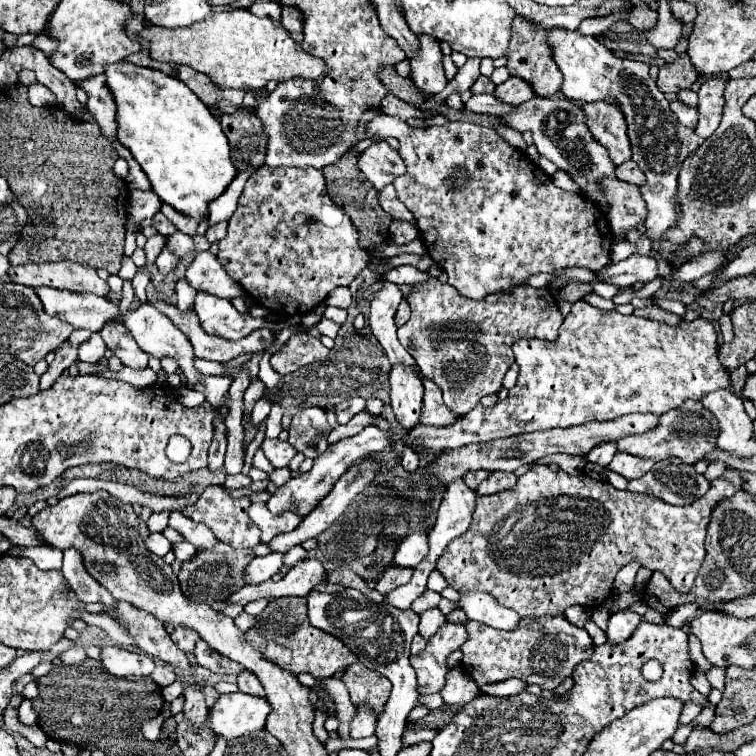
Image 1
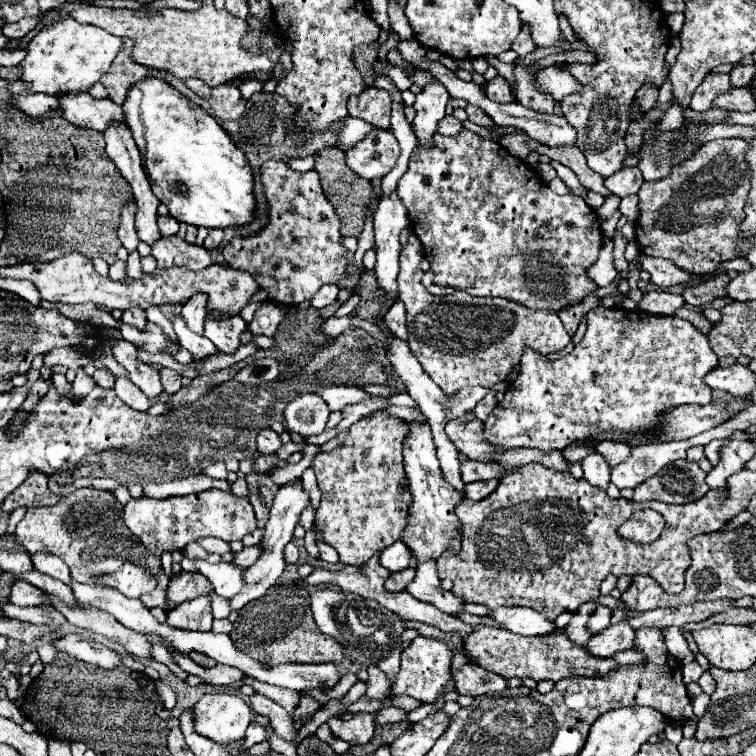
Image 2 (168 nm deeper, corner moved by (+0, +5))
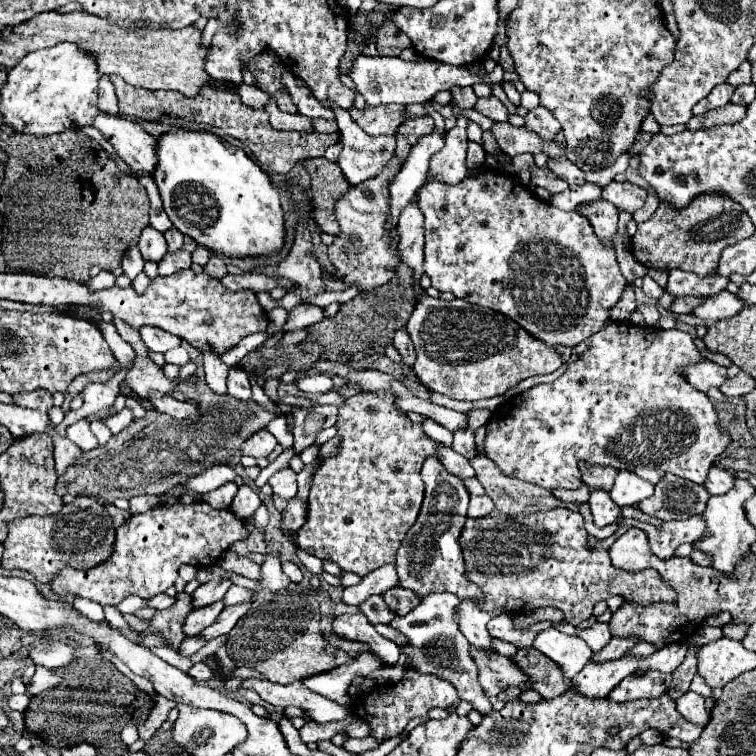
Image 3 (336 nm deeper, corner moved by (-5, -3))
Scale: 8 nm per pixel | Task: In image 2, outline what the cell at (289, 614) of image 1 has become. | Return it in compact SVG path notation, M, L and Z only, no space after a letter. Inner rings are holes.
M274 584L262 598L246 604L236 618L230 638L238 644L242 652L260 660L266 666L286 662L338 664L344 660L342 646L316 628L308 604L308 590L300 584Z

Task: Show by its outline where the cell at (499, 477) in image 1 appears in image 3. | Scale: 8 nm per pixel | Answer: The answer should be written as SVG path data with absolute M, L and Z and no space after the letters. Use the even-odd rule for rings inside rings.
M485 494L483 496L471 496L469 508L467 508L467 518L485 518L493 510L493 500L489 500Z

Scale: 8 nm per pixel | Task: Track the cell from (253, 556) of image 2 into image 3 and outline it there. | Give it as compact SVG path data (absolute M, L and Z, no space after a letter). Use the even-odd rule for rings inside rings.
M213 580L213 582L207 582L207 584L199 586L191 594L193 608L203 608L203 606L209 606L209 604L221 600L225 596L225 592L227 592L229 586L231 586L229 580Z

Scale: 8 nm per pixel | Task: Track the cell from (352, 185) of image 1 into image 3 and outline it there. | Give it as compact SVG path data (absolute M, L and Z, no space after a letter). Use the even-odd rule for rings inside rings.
M309 158L303 162L303 166L311 176L313 220L321 232L335 236L339 228L333 216L333 204L337 202L337 196L349 190L349 182L345 180L341 168L325 158Z

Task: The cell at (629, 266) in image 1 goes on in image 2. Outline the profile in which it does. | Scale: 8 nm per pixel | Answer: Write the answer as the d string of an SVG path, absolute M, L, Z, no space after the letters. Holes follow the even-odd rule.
M642 254L642 270L650 274L650 282L654 282L658 288L668 288L686 282L692 276L682 268L676 268L676 264L672 264L670 260L656 260L644 254Z

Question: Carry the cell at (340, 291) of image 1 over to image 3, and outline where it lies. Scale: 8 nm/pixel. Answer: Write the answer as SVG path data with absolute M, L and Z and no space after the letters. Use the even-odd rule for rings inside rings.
M299 304L299 306L295 306L295 308L289 312L287 322L283 324L283 330L285 330L285 332L293 332L293 330L299 330L299 328L309 328L311 324L317 324L319 320L323 320L319 306Z

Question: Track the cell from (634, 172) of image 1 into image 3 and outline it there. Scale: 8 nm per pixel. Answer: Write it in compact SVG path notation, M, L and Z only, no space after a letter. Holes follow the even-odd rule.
M611 182L603 188L603 198L609 200L617 210L633 214L639 210L647 200L647 190L633 186L629 182Z

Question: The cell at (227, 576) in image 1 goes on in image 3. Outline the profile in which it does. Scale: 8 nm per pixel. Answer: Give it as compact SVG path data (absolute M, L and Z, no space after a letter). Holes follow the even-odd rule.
M179 592L177 594L177 602L171 608L161 610L161 612L157 612L153 616L149 628L145 630L145 636L147 634L165 636L165 638L169 638L173 650L177 652L179 644L185 640L185 636L181 634L181 630L183 630L183 622L185 622L185 618L187 618L189 612L191 612L191 608L189 608L189 594Z

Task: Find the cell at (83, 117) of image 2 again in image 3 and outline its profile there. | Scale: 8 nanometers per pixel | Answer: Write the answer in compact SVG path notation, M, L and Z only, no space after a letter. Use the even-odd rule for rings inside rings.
M101 112L97 116L95 128L111 142L117 156L133 170L133 174L153 176L157 168L157 146L155 138L149 136L139 122L111 116Z

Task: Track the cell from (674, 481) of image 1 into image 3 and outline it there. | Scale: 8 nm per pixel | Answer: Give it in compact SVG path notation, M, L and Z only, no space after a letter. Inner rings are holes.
M667 474L665 480L655 486L655 494L639 502L639 508L661 520L687 520L689 516L703 514L707 500L709 492L705 486L689 484L689 480Z

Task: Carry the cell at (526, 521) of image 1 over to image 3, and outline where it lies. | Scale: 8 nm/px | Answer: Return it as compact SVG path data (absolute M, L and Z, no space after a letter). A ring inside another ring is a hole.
M555 508L549 512L539 512L537 516L527 516L525 520L505 520L491 512L485 518L473 520L467 518L459 544L465 558L465 574L475 582L483 594L483 610L507 608L511 612L531 612L541 606L555 606L563 610L565 622L577 626L587 620L593 612L593 606L599 600L611 596L621 596L625 602L647 606L647 604L671 603L677 594L661 576L647 568L641 572L625 572L611 564L609 546L623 536L629 528L639 528L649 534L649 548L661 560L669 560L677 546L683 542L693 542L705 532L705 522L701 516L691 516L683 522L665 522L661 528L643 524L633 518L621 518L617 532L605 540L587 546L587 530L583 516L567 508ZM589 548L589 550L587 550ZM541 552L541 556L537 556Z

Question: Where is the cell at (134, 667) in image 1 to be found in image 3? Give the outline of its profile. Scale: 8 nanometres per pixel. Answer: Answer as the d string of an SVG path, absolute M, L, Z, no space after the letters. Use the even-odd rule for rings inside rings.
M41 642L29 650L29 658L47 670L61 668L73 660L73 648L61 642Z

